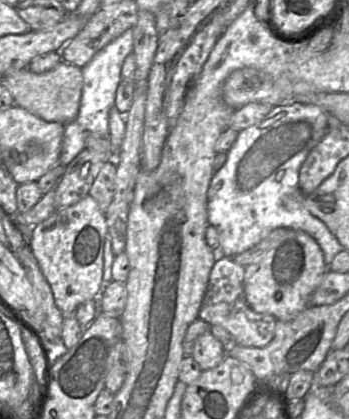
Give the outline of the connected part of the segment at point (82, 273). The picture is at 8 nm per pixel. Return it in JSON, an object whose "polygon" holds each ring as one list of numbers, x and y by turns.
{"polygon":[[88,194,31,228,30,249,51,287,56,306,64,315,74,313,82,303,92,300,100,288,107,236,105,214]]}

